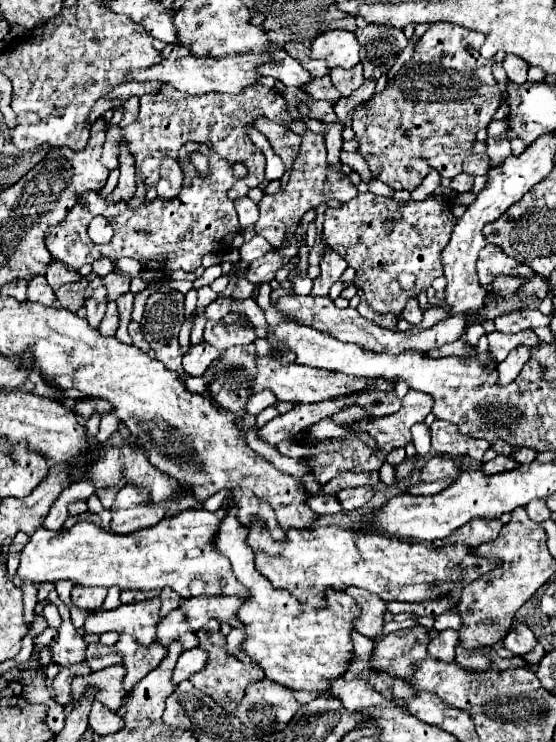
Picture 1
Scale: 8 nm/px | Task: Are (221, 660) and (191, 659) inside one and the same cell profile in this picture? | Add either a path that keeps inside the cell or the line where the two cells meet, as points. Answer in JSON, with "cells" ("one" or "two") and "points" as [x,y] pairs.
{"cells":"two","points":[[189,680],[194,674],[204,670],[208,663],[208,652],[199,647]]}

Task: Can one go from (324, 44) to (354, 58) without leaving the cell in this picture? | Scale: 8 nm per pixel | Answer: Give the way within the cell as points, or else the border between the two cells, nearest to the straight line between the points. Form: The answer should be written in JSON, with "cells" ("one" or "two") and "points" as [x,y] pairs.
{"cells":"one","points":[[341,51]]}

